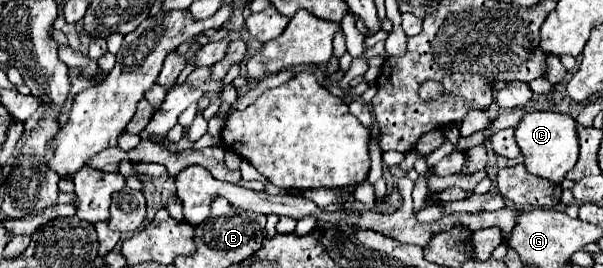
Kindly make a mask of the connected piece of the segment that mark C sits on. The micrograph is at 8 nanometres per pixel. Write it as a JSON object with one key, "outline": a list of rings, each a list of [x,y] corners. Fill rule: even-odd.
{"outline":[[[555,111],[527,113],[515,129],[515,139],[523,155],[527,157],[525,159],[527,171],[537,177],[545,177],[553,183],[561,183],[565,179],[565,173],[579,159],[579,139],[577,139],[575,119],[565,113],[555,113]]]}

